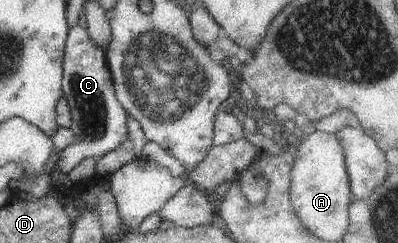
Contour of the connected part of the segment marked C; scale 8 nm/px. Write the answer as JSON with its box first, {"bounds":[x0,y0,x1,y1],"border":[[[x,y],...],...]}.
{"bounds":[55,23,128,175],"border":[[[81,23],[68,29],[63,57],[62,77],[63,100],[69,103],[76,143],[66,147],[61,153],[55,171],[68,175],[84,159],[100,159],[106,153],[118,149],[126,139],[128,115],[118,99],[112,83],[105,51],[94,45],[89,33]]]}

